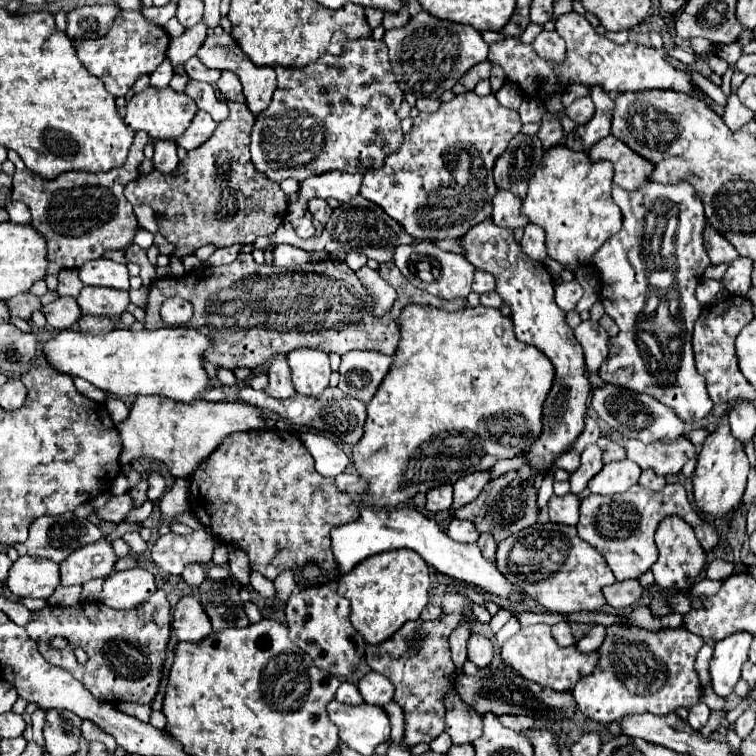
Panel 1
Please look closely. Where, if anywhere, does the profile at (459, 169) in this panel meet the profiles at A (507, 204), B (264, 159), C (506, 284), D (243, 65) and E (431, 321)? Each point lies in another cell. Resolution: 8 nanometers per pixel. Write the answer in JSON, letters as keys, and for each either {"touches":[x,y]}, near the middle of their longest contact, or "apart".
{"A":{"touches":[491,203]},"B":{"touches":[387,157]},"C":{"touches":[475,226]},"D":"apart","E":"apart"}

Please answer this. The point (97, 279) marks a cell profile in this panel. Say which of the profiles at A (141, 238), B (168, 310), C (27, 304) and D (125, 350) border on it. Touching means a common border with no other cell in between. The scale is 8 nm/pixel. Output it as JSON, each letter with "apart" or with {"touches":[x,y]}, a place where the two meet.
{"A":"apart","B":"apart","C":"apart","D":"apart"}

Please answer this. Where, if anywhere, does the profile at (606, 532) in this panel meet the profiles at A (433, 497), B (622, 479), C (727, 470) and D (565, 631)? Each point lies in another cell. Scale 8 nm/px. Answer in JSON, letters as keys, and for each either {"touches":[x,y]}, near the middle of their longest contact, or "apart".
{"A":"apart","B":{"touches":[616,493]},"C":{"touches":[703,514]},"D":"apart"}

